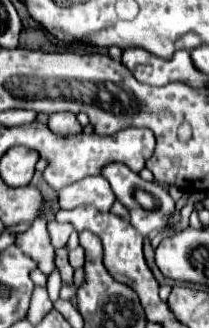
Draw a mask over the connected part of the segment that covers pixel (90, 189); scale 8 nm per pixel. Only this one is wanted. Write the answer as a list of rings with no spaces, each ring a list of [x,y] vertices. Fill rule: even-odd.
[[[102,176],[82,178],[82,180],[66,186],[58,194],[58,204],[60,204],[60,208],[66,208],[66,210],[88,204],[88,206],[94,206],[96,210],[110,212],[114,200],[116,198],[114,198],[114,194],[110,190],[110,184]]]

